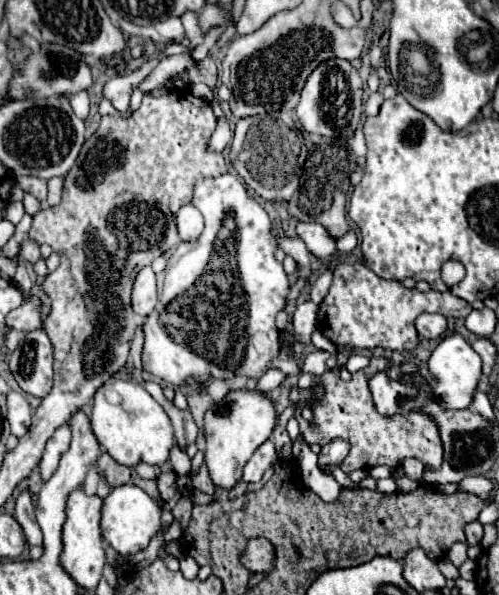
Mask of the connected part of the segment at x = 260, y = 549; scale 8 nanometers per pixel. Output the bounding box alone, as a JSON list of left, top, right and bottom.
[241,538,275,572]

